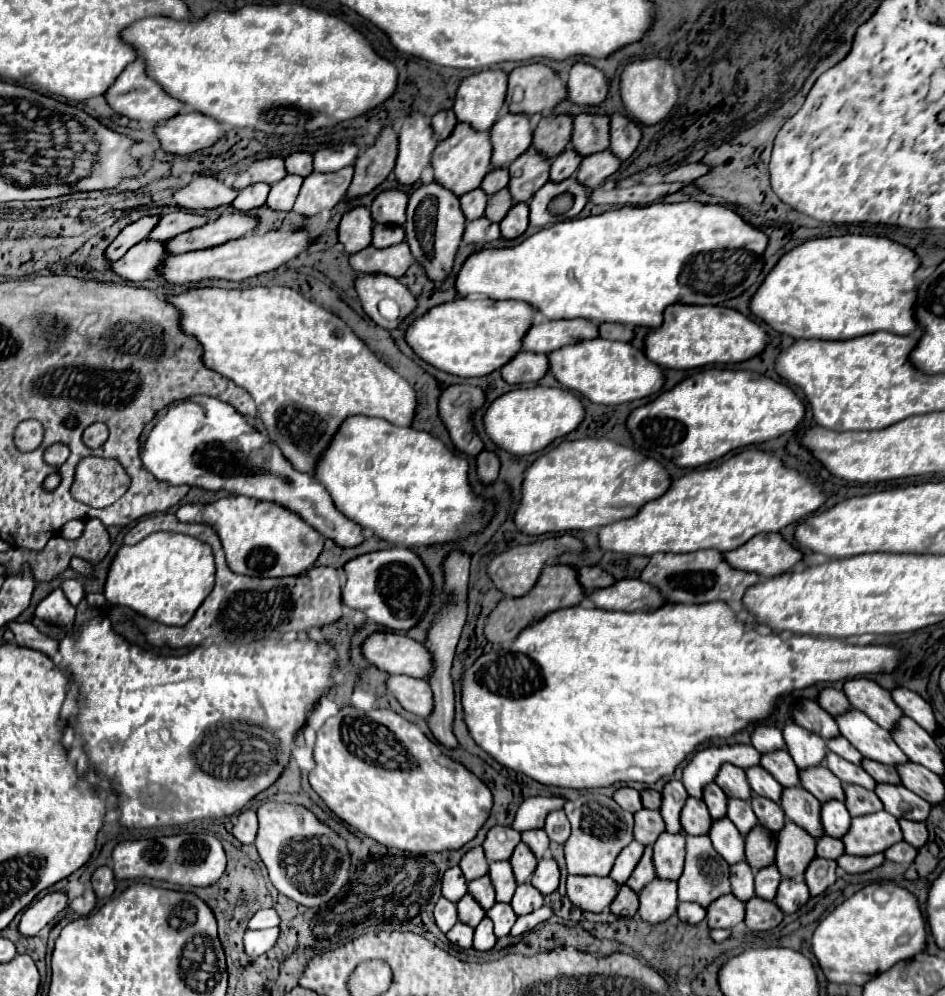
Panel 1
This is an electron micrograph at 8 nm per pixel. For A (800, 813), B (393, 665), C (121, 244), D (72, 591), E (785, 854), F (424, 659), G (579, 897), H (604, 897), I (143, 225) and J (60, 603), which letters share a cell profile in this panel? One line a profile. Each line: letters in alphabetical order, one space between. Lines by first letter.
A
B F
C I
D
E
G H
J

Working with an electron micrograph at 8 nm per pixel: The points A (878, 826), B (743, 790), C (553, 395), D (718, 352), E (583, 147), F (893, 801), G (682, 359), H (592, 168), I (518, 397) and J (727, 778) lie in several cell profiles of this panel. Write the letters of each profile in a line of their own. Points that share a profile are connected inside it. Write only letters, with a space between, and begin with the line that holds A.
A
B J
C I
D G
E
F
H

